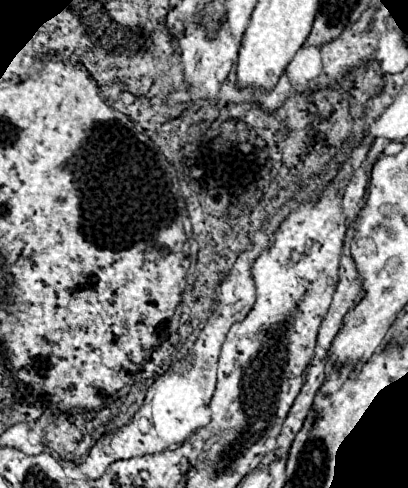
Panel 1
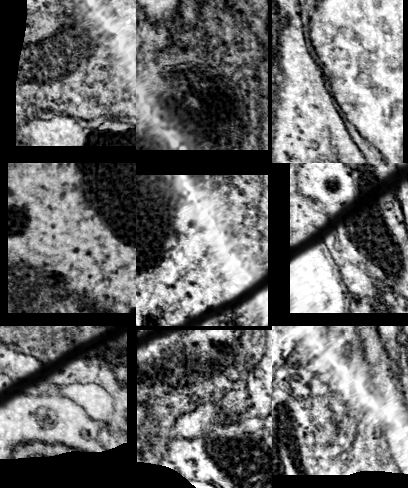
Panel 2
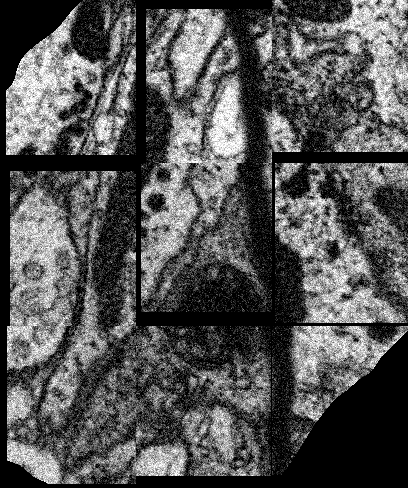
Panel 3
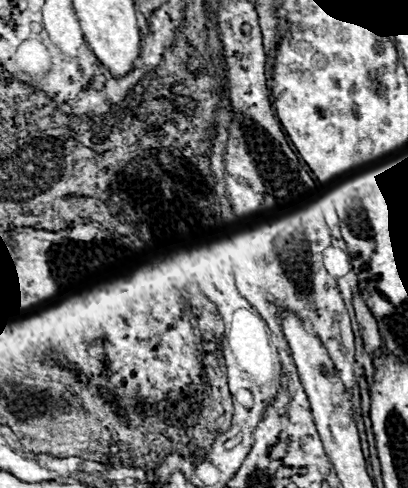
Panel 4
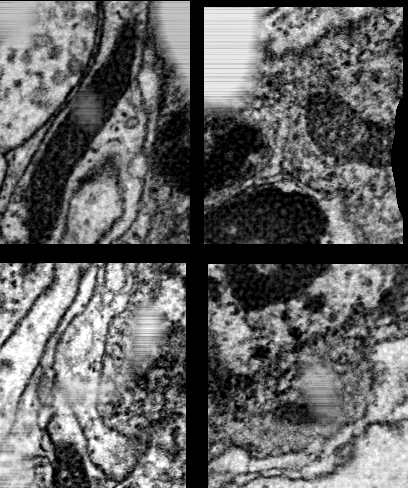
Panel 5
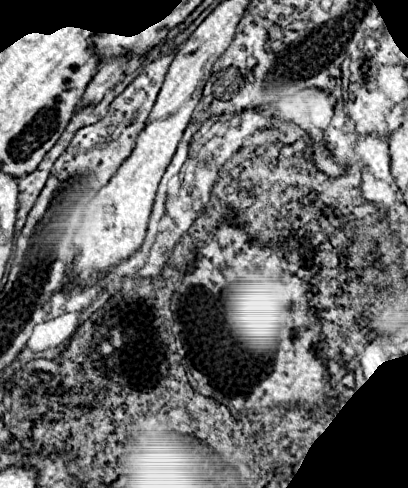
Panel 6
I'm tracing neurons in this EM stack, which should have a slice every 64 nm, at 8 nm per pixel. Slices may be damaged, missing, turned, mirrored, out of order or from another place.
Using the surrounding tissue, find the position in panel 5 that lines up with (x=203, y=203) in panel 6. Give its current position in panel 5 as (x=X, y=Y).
(x=128, y=303)

